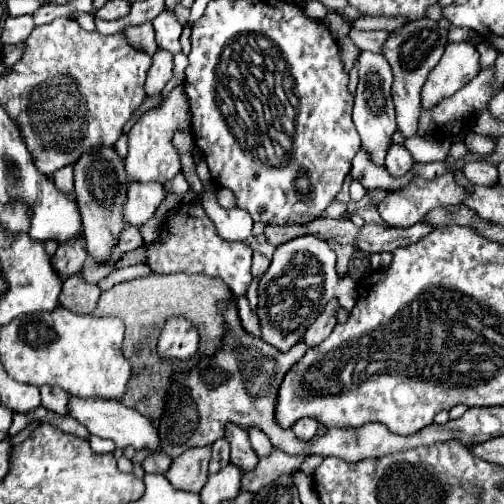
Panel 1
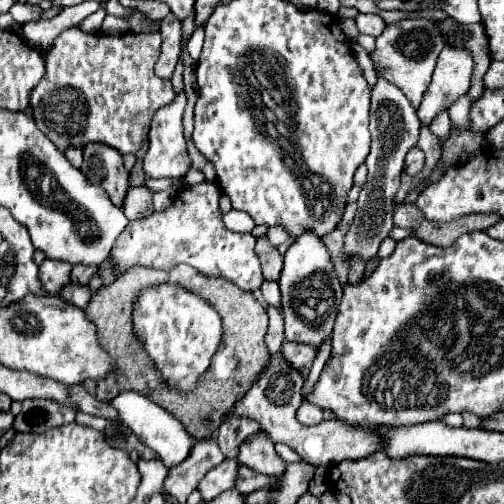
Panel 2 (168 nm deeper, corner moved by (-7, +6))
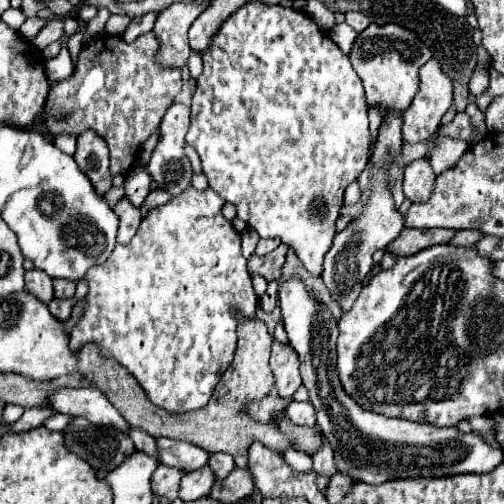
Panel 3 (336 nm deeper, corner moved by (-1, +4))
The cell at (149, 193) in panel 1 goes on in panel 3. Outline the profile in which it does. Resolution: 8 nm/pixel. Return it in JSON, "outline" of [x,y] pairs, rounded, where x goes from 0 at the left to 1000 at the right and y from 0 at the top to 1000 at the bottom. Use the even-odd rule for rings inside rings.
{"outline":[[[248,391],[224,411],[224,419],[236,431],[236,466],[232,466],[232,478],[236,482],[256,482],[256,474],[272,462],[272,450],[280,442],[280,419],[272,411],[264,411]]]}

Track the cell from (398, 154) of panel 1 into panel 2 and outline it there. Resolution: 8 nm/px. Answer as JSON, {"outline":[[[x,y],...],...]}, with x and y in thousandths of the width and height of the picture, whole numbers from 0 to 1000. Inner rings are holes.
{"outline":[[[819,292],[819,296],[808,304],[808,312],[804,312],[804,343],[815,347],[815,351],[823,351],[823,347],[835,339],[839,319],[843,319],[839,300],[835,300],[831,292]]]}

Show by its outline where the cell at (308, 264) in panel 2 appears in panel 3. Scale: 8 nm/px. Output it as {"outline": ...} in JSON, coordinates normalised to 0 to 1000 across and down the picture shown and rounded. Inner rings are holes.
{"outline":[[[577,550],[558,565],[554,605],[573,685],[593,704],[601,764],[609,768],[617,800],[629,815],[629,847],[657,879],[673,938],[685,938],[704,954],[748,962],[764,958],[764,950],[970,938],[998,917],[996,893],[966,883],[942,859],[915,859],[907,847],[863,847],[851,839],[823,839],[796,827],[724,815],[692,784],[685,784],[685,772],[669,748],[673,653],[653,613],[625,597],[621,577],[589,550]]]}

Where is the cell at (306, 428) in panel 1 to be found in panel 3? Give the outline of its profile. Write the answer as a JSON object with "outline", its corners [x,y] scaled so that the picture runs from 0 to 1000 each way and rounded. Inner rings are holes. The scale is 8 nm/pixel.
{"outline":[[[581,796],[569,812],[565,812],[565,823],[585,839],[585,843],[609,843],[609,847],[621,847],[625,843],[625,812],[617,800],[601,796],[601,800],[589,800]]]}

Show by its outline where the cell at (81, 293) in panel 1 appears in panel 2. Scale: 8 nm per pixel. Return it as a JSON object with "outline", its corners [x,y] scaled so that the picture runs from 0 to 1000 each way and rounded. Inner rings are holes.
{"outline":[[[133,562],[121,573],[121,593],[137,597],[137,601],[161,609],[161,613],[169,613],[177,605],[181,585],[185,585],[185,577],[181,577],[177,565],[141,565],[141,562]]]}

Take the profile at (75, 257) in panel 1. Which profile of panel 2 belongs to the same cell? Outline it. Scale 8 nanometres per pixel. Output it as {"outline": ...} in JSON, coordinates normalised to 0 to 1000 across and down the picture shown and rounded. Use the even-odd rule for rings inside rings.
{"outline":[[[89,514],[77,530],[77,550],[85,558],[85,573],[89,581],[117,581],[117,573],[125,565],[137,562],[141,554],[141,530],[145,526],[133,526],[133,518],[101,518],[101,514]]]}

